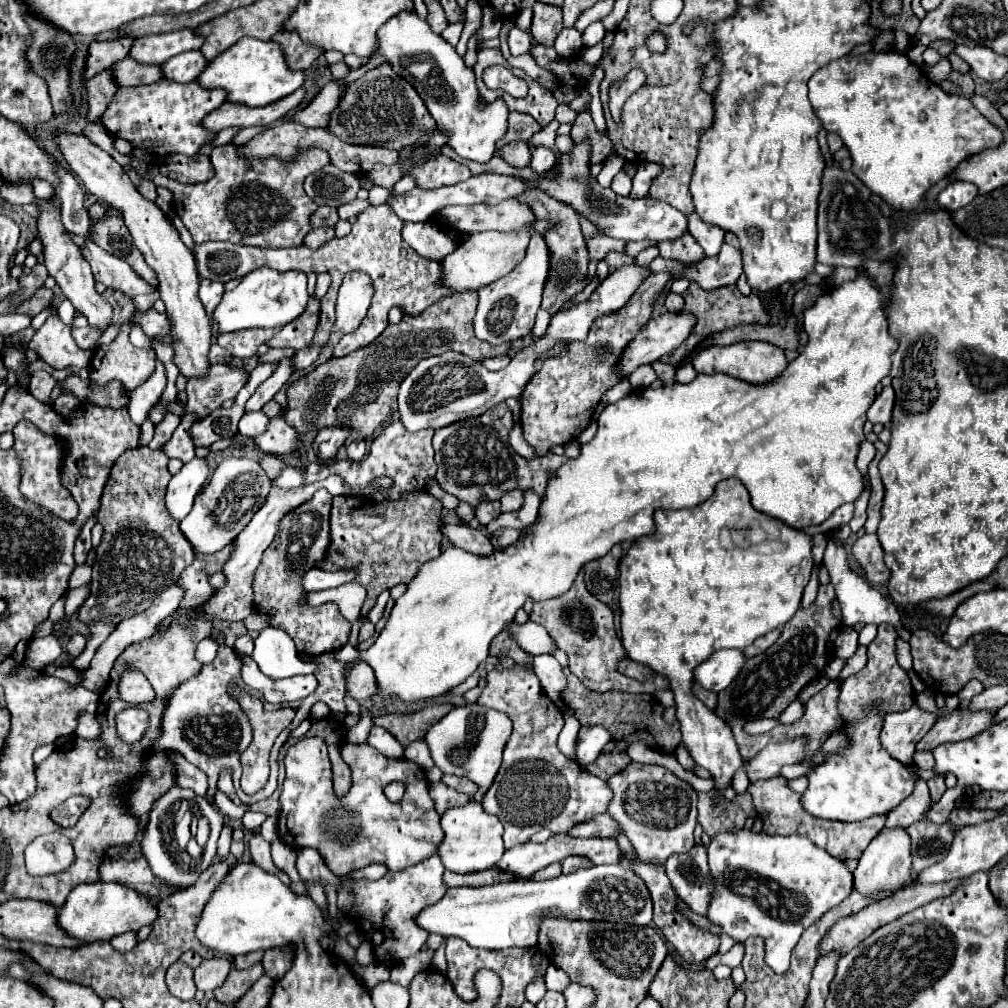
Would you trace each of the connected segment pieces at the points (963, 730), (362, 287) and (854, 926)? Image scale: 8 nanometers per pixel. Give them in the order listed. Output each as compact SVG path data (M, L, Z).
M952 710L946 712L934 728L918 742L918 750L934 750L938 744L946 742L958 742L978 736L978 732L984 732L986 728L992 728L996 712L968 712L968 710Z
M350 272L350 276L344 276L340 290L338 290L338 298L336 298L336 320L334 320L332 334L330 334L326 348L322 348L318 360L310 368L306 368L302 372L294 372L290 382L298 380L308 370L314 370L316 366L320 366L332 358L332 350L340 342L340 338L344 334L354 332L360 326L360 322L364 320L364 316L370 308L372 296L374 296L374 288L372 288L372 280L370 280L370 276L366 276L366 272Z
M950 880L950 882L940 882L940 884L910 884L910 886L906 886L904 890L898 890L896 894L888 896L888 900L884 898L884 900L874 902L874 904L868 904L868 906L862 908L860 912L850 914L850 916L846 916L846 918L838 920L838 922L830 928L830 932L826 932L826 936L822 938L822 944L818 946L820 956L830 954L830 952L838 952L840 956L848 954L854 946L858 946L858 944L860 944L864 938L868 938L874 930L886 926L888 922L894 922L896 918L900 918L900 916L904 916L904 914L916 910L918 906L928 904L930 900L936 900L936 898L942 898L942 896L952 894L958 884L960 884L960 880Z

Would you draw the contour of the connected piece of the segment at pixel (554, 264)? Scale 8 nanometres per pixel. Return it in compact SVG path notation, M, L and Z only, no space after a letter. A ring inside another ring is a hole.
M528 190L518 200L528 202L534 208L536 218L558 220L558 228L552 228L550 232L546 232L546 242L548 242L548 248L550 248L552 256L550 256L550 276L548 276L546 288L544 288L544 294L542 294L542 308L552 312L552 314L558 314L562 304L568 302L574 294L582 292L584 286L586 286L588 250L586 250L586 242L584 242L584 236L582 236L582 230L580 230L580 218L570 206L546 196L540 190Z

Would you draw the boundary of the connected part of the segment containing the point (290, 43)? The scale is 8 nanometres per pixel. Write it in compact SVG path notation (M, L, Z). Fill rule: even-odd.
M282 30L272 40L276 44L280 44L284 56L286 56L286 62L290 64L290 68L294 68L294 72L308 70L314 64L314 60L322 54L320 48L314 48L314 46L308 46L308 44L300 42L294 32L284 32Z

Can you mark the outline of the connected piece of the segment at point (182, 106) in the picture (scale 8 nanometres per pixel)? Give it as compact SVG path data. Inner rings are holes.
M162 78L150 86L118 88L108 104L106 114L102 116L102 124L112 136L124 138L134 148L148 150L156 158L168 154L194 156L204 142L210 142L214 138L214 132L208 132L202 126L202 118L214 112L224 100L226 92L220 88L206 90L196 82L180 84Z

